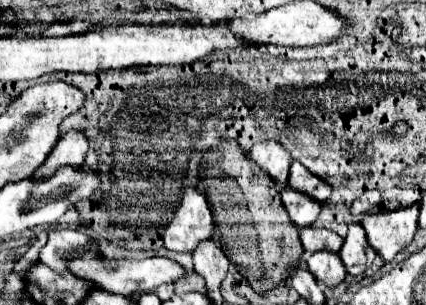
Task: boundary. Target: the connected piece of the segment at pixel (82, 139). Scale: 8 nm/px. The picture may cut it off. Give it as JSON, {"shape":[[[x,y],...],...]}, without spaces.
{"shape":[[[69,130],[61,138],[61,142],[53,150],[53,154],[49,154],[49,162],[45,162],[45,166],[41,166],[41,170],[37,170],[35,178],[45,178],[45,174],[53,174],[53,170],[57,170],[57,166],[63,166],[63,164],[81,166],[87,150],[89,150],[89,138],[87,138],[85,130]]]}

